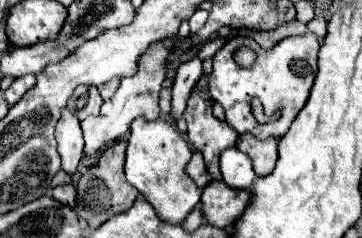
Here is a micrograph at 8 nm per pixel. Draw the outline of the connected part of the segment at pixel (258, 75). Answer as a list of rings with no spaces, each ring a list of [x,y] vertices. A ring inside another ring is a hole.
[[[306,33],[300,37],[288,37],[268,51],[260,49],[260,45],[250,37],[230,39],[212,57],[212,73],[210,73],[210,81],[208,81],[208,93],[216,103],[220,103],[224,107],[226,123],[232,125],[232,129],[236,129],[238,135],[252,133],[260,139],[268,139],[268,137],[280,139],[288,131],[288,127],[294,121],[294,117],[298,115],[298,111],[308,101],[308,93],[312,89],[316,69],[318,69],[316,67],[318,49],[320,49],[320,41],[314,33]],[[240,47],[250,47],[252,51],[256,51],[256,63],[250,69],[244,69],[234,61],[234,51],[238,51]],[[252,97],[258,97],[262,101],[264,115],[272,115],[276,109],[282,109],[282,117],[278,121],[258,123],[250,111]]]

